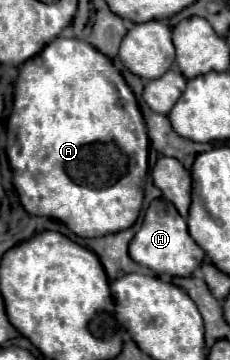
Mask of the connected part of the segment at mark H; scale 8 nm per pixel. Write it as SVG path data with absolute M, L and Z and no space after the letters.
M154 199L146 209L140 231L130 241L130 257L140 265L150 267L158 275L188 277L192 275L194 269L200 267L204 259L204 251L190 237L186 221L180 217L176 207L166 199Z

